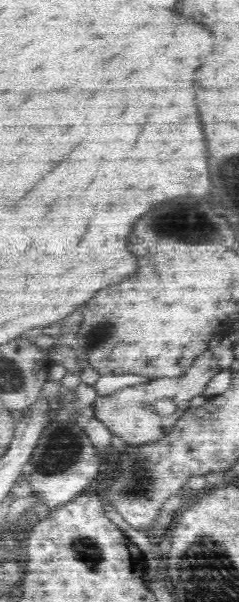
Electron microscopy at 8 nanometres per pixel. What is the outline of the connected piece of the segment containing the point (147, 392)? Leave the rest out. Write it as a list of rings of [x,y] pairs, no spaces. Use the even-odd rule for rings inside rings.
[[[207,349],[203,353],[199,353],[195,357],[195,361],[188,367],[187,373],[177,377],[155,377],[143,383],[133,383],[133,385],[125,385],[119,387],[107,395],[97,395],[92,403],[94,417],[102,421],[108,430],[126,441],[133,443],[145,443],[151,439],[161,437],[163,433],[167,433],[173,423],[178,419],[179,415],[189,408],[190,400],[203,393],[207,382],[220,371],[217,365],[217,359],[213,357],[213,353]],[[159,399],[171,399],[175,403],[175,412],[171,415],[158,415],[155,410],[155,403]]]

